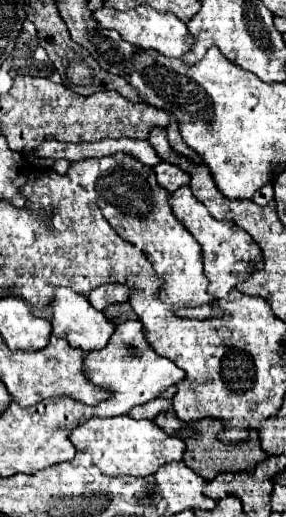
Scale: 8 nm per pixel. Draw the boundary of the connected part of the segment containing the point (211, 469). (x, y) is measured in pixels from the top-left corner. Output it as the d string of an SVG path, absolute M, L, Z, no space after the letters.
M201 419L199 423L191 425L197 435L191 437L181 437L185 441L185 453L183 453L183 461L189 469L193 469L195 473L199 473L205 481L211 481L213 477L217 477L223 471L231 471L231 473L241 473L241 471L253 471L257 467L257 463L267 459L267 453L261 449L259 445L259 433L251 431L249 439L243 443L223 443L217 439L217 435L223 429L223 423L219 419Z

